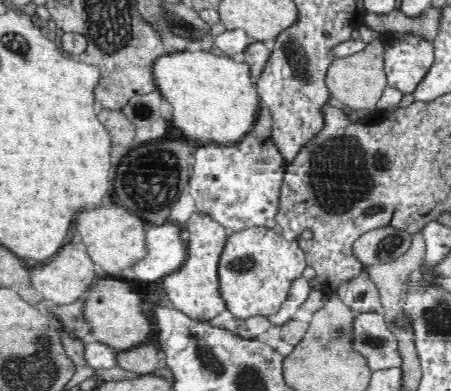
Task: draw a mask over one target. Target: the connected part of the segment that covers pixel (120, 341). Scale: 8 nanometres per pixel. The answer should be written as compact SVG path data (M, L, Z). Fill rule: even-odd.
M105 276L92 282L89 290L83 294L83 318L91 326L93 338L117 351L133 350L140 344L151 344L151 323L143 313L143 300L139 291L132 292L133 287L122 280L111 280Z

